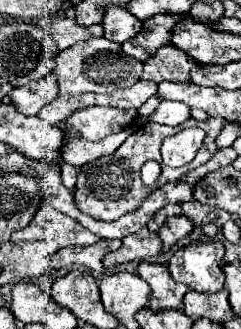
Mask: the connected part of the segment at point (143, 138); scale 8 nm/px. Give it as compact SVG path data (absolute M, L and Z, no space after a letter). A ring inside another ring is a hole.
M208 118L206 122L198 122L198 120L188 120L186 124L182 126L160 126L160 124L154 124L154 122L148 122L148 124L142 124L134 134L130 134L124 144L114 152L114 154L108 154L108 156L102 156L94 162L88 162L86 166L80 168L78 172L78 182L76 182L76 188L74 188L74 198L76 198L76 204L78 208L96 218L96 220L106 220L106 222L112 222L112 220L118 220L120 216L128 214L128 212L134 212L138 210L138 206L142 206L142 202L148 198L146 192L150 190L156 190L160 186L160 182L156 182L154 186L144 186L142 180L140 180L140 168L144 162L148 160L156 160L160 166L162 166L162 174L160 178L164 178L164 184L166 182L174 182L174 180L180 180L184 174L188 174L192 168L198 168L202 166L204 162L208 162L216 152L218 152L218 144L216 144L216 138L218 134L222 132L224 128L224 118ZM192 126L198 126L206 132L206 138L204 138L204 144L202 148L198 150L196 158L182 166L182 168L170 168L162 162L160 158L160 146L162 146L162 140L166 136L172 136L184 128L192 128Z

